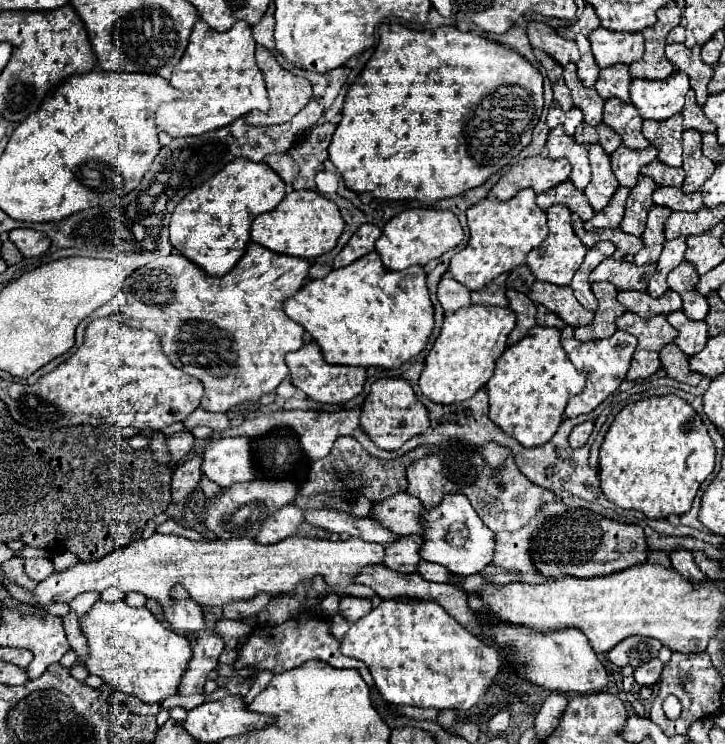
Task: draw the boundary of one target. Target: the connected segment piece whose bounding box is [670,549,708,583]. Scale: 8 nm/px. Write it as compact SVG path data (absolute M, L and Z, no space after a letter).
M676 549L670 553L670 561L672 561L672 567L684 575L686 579L690 579L692 583L702 583L702 581L708 581L706 575L696 567L694 559L692 559L692 553L686 551L686 549Z

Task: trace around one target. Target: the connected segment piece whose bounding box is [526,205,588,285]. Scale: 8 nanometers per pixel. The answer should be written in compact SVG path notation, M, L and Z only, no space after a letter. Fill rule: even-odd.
M552 205L546 209L548 215L548 237L526 257L526 265L534 273L538 281L548 281L554 285L570 285L574 273L584 261L586 255L586 245L576 237L572 225L570 225L570 209L566 205Z

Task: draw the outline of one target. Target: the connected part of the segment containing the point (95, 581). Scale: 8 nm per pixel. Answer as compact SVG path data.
M158 535L150 539L138 539L126 549L108 553L98 561L78 563L64 573L52 573L36 587L38 603L62 601L70 603L84 591L102 593L106 587L118 587L124 593L138 591L148 599L156 599L160 605L170 605L170 589L182 585L198 605L228 605L234 601L248 601L256 593L266 591L278 595L282 591L294 591L298 583L308 583L316 575L324 575L330 587L352 585L358 569L366 565L382 563L384 547L378 543L366 543L362 539L348 541L324 541L308 537L288 537L274 545L258 545L254 539L234 541L190 541L178 535Z

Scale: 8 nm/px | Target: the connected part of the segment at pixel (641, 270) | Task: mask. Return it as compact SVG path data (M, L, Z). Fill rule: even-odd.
M606 257L592 273L590 281L610 281L618 291L646 291L650 277L654 275L656 265L636 265L626 259Z

